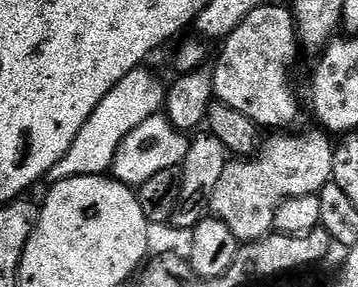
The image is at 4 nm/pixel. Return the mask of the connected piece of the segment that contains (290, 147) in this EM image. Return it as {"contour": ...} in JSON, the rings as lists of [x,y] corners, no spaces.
{"contour":[[[320,129],[306,134],[277,132],[274,138],[260,143],[252,158],[226,161],[223,176],[209,197],[208,213],[219,219],[237,238],[238,243],[257,242],[273,230],[275,212],[284,202],[299,196],[318,195],[333,181],[334,143]]]}

